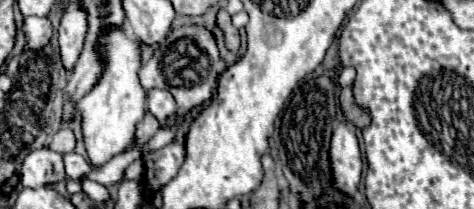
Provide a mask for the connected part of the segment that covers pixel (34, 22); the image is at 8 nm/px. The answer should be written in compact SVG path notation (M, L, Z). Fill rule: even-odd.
M26 16L24 24L22 24L22 32L24 32L24 48L22 52L40 52L44 46L48 46L50 38L52 38L52 22L46 16Z

